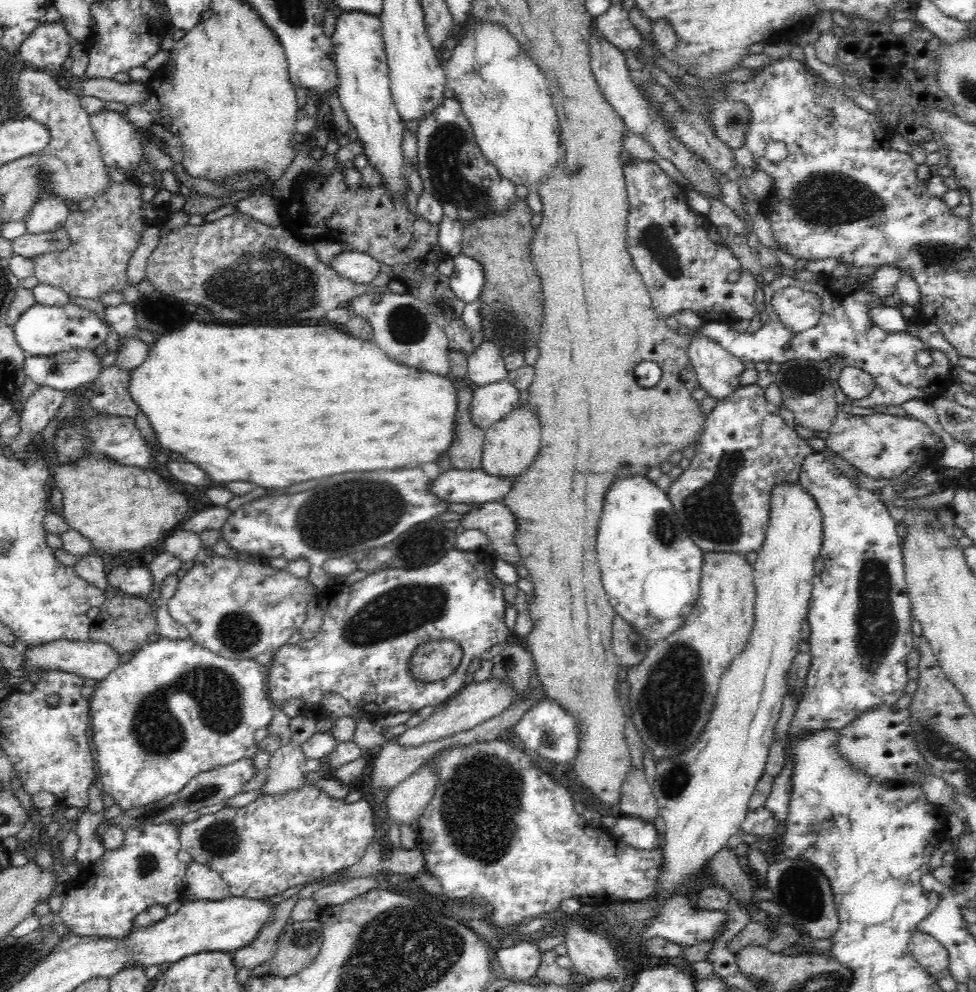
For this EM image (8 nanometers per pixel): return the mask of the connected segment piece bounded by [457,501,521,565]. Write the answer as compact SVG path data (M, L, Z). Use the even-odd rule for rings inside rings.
M501 501L486 502L457 516L465 530L480 530L488 536L489 554L510 564L521 564L514 541L518 524L512 511Z

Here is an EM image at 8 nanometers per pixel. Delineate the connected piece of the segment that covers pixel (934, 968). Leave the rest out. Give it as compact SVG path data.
M917 931L909 943L911 955L917 963L933 976L948 967L948 952L932 936Z

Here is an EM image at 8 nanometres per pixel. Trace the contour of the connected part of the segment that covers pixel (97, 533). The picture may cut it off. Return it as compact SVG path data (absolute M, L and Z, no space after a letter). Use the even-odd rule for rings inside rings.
M105 454L60 465L60 468L56 468L54 479L57 490L60 490L63 496L60 513L63 520L70 529L75 529L90 540L92 552L100 554L116 555L126 550L144 551L150 544L177 529L179 524L185 521L190 510L188 497L174 485L171 486L156 470L117 464L114 460L109 460Z

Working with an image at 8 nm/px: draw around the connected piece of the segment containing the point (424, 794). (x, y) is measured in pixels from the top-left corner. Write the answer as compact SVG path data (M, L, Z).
M421 765L406 780L397 784L386 798L390 820L402 826L418 819L432 800L436 782L436 767Z

